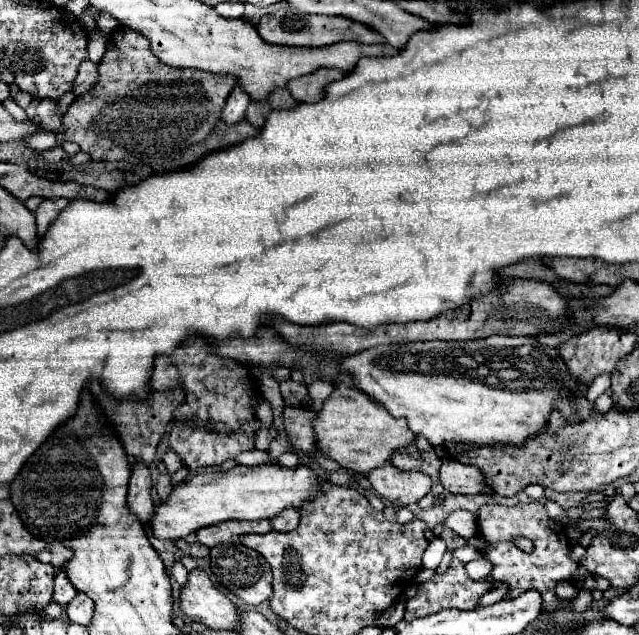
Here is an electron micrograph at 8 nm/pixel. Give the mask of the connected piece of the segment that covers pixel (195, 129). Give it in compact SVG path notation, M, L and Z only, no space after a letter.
M116 27L108 43L96 85L76 97L62 117L64 137L100 161L126 159L134 165L150 165L154 171L182 167L182 151L208 137L236 77L167 66L152 55L149 41L129 27Z

